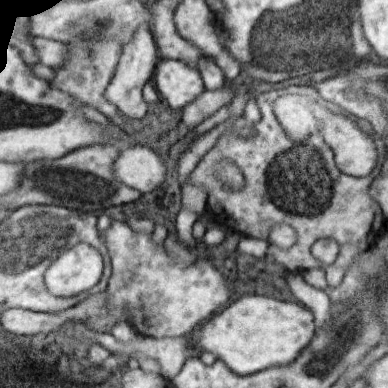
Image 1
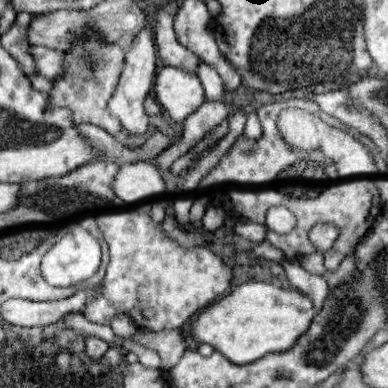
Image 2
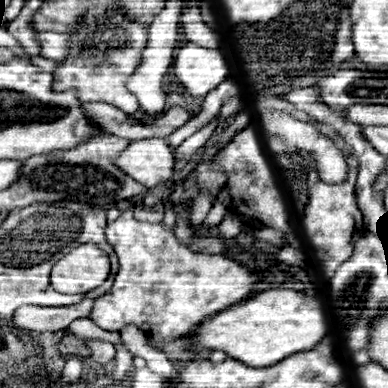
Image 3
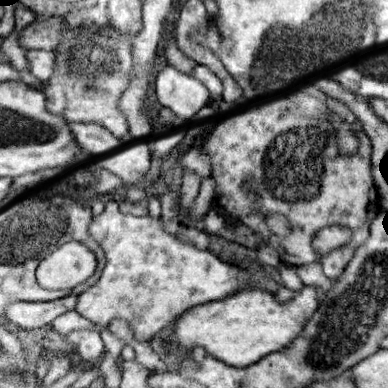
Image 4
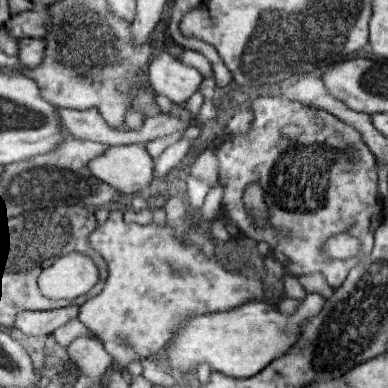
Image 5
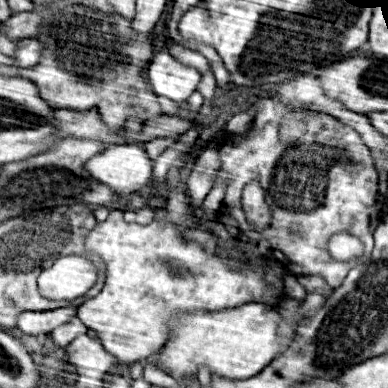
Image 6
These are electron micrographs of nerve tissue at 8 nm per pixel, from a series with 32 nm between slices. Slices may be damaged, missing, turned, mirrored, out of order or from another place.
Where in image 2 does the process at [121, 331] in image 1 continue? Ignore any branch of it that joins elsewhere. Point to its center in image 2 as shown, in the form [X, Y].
[124, 327]

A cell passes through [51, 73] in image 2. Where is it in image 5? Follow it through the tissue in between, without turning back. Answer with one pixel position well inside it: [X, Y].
[32, 51]

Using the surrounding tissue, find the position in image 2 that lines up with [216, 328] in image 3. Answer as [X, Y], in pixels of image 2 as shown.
[202, 323]

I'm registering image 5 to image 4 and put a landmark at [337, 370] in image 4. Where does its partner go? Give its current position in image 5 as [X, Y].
[339, 374]

